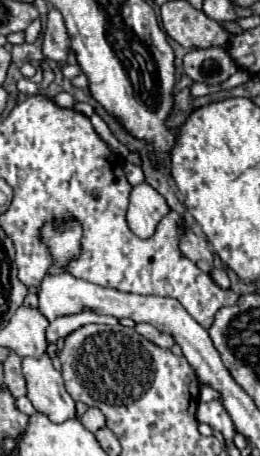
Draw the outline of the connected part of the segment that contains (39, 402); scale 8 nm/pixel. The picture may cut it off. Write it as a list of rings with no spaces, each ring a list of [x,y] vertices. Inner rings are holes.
[[[42,354],[40,358],[22,358],[22,376],[28,386],[26,396],[38,412],[48,414],[56,424],[76,416],[74,400],[66,392],[62,374],[54,370],[48,354]]]

